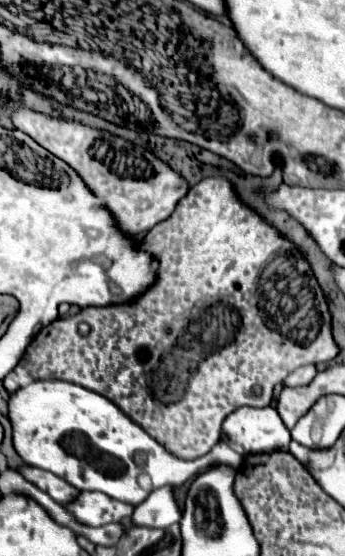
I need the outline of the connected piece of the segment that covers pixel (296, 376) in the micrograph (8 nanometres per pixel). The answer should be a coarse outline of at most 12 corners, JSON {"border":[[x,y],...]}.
{"border":[[299,367],[285,379],[285,387],[307,385],[315,377],[315,367]]}

